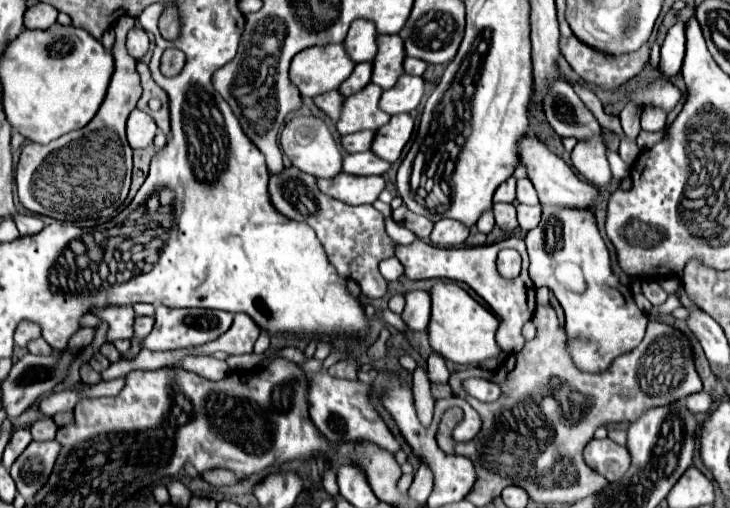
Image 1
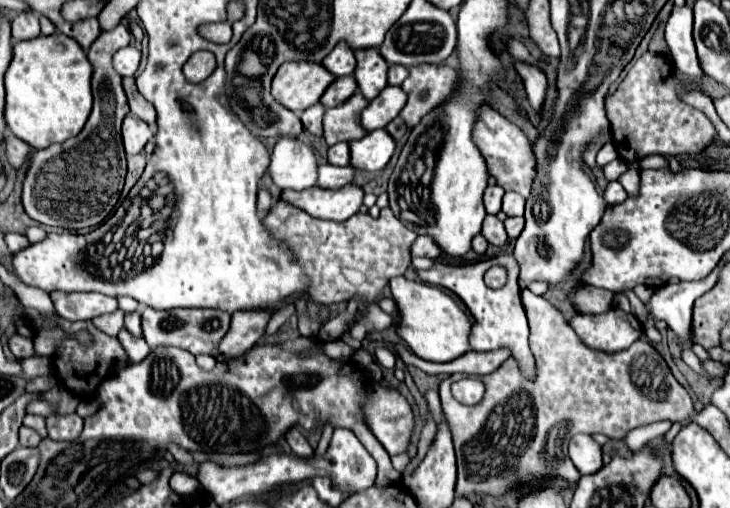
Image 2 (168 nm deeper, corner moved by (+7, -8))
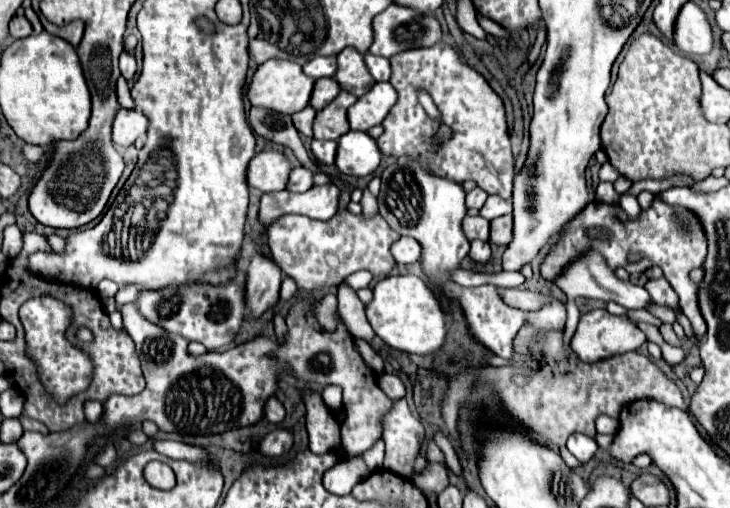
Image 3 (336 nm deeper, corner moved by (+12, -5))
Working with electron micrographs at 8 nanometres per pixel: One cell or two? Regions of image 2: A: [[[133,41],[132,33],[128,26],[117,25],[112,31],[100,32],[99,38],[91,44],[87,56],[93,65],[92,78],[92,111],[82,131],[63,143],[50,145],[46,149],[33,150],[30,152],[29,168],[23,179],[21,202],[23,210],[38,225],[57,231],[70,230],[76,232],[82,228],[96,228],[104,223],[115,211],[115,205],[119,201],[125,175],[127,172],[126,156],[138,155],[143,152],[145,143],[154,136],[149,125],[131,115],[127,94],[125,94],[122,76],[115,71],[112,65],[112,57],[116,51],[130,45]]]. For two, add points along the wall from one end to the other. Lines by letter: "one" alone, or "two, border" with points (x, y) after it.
A: two, border (129, 113), (121, 122), (121, 140), (126, 155)

